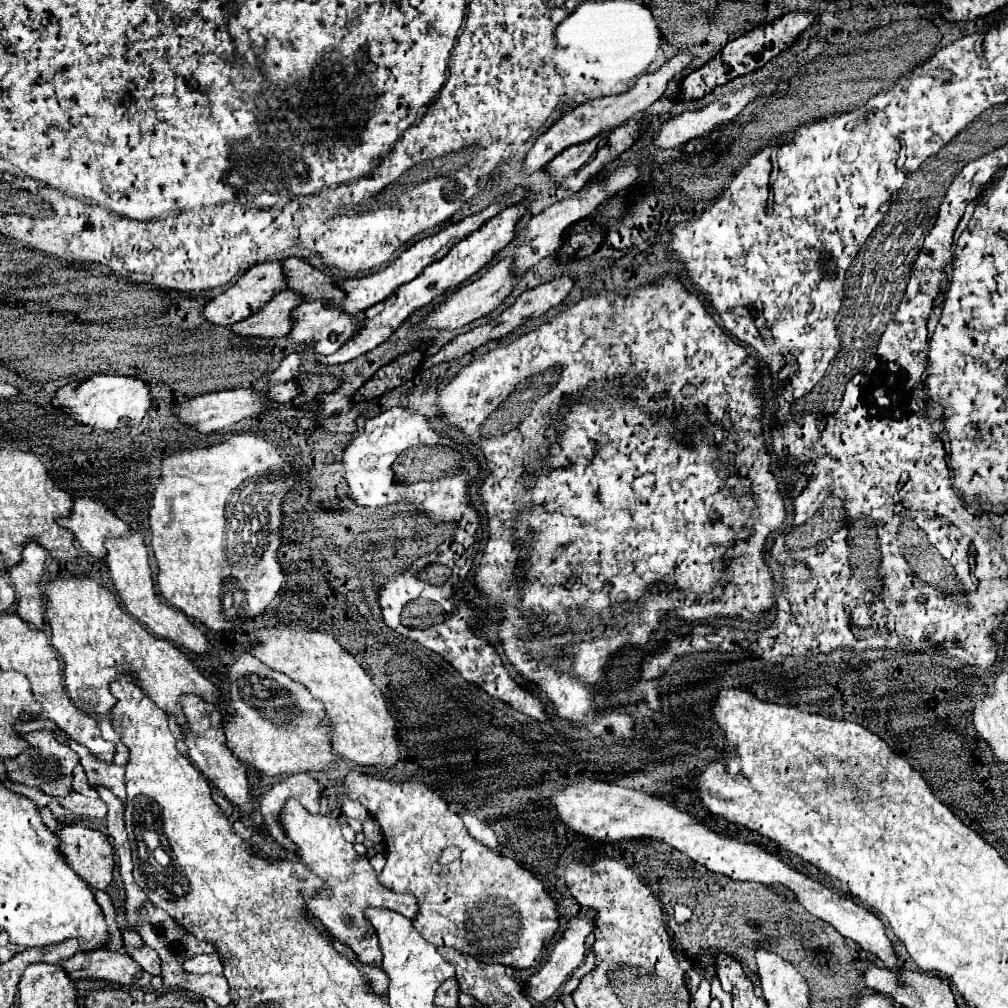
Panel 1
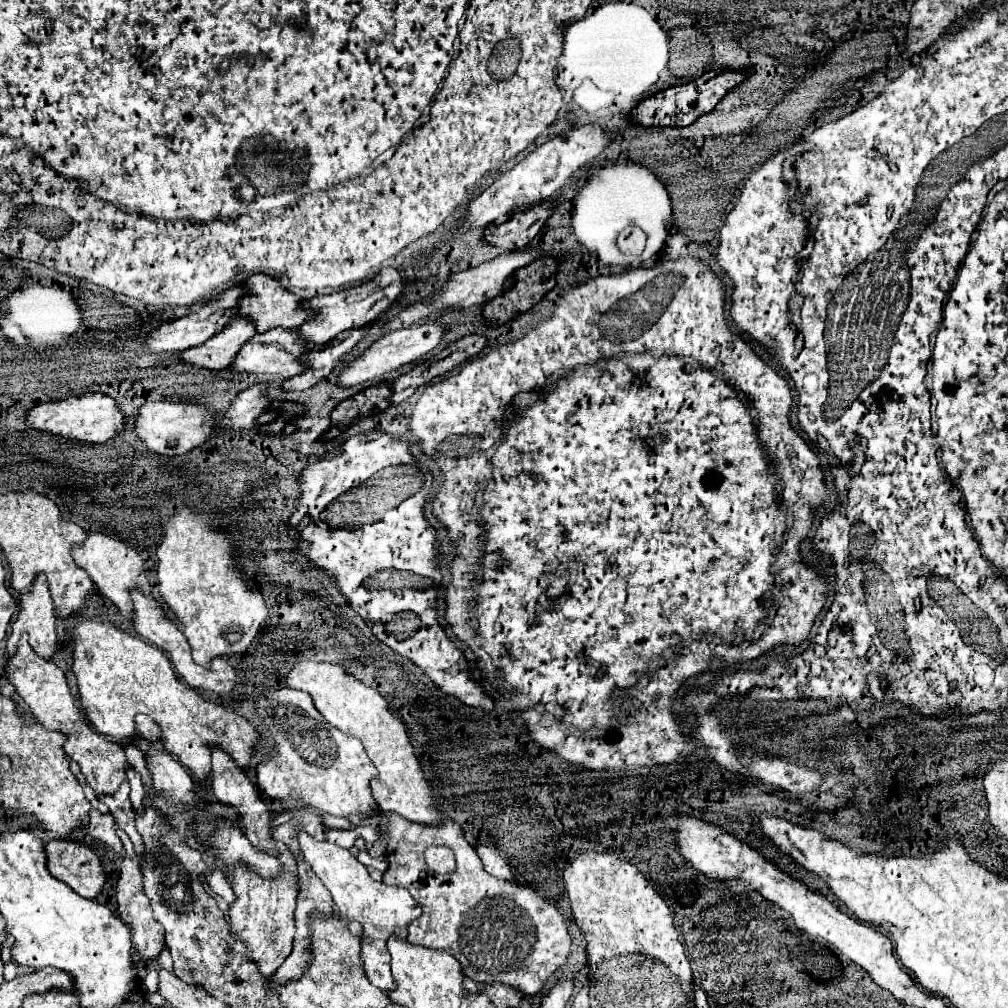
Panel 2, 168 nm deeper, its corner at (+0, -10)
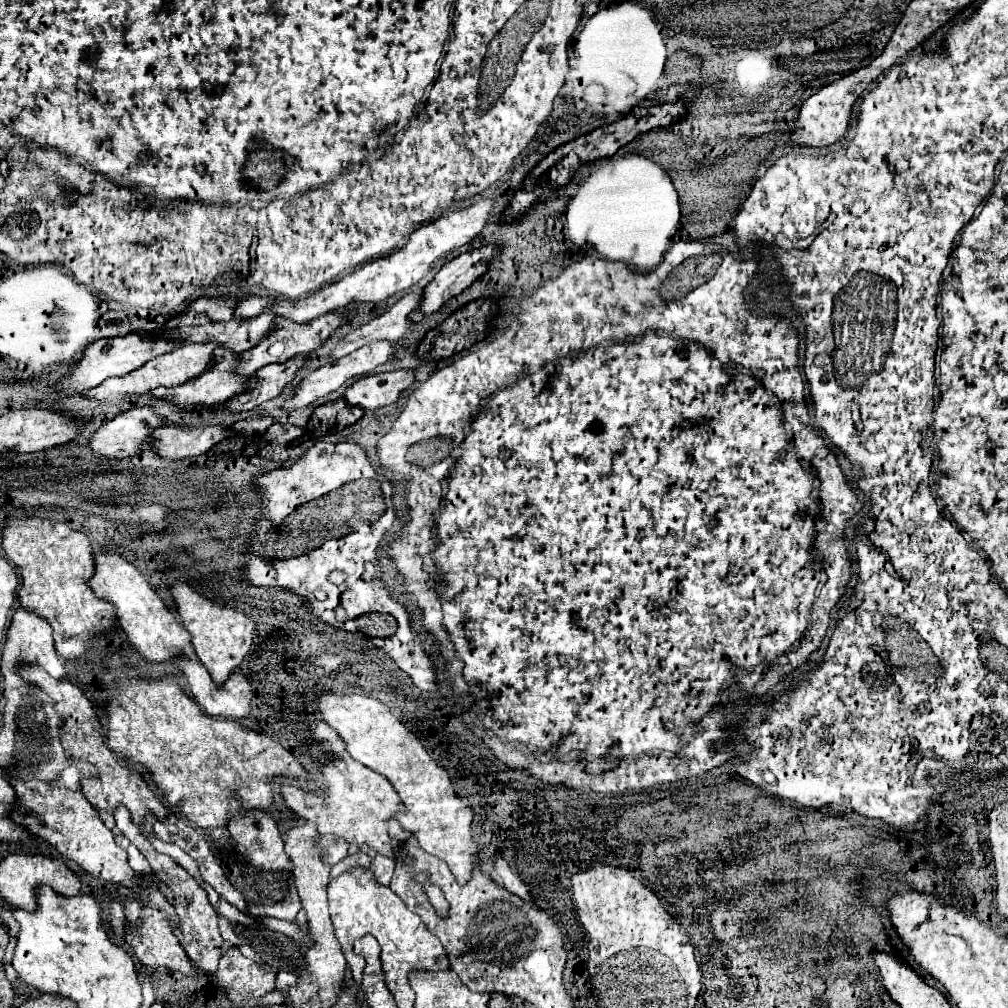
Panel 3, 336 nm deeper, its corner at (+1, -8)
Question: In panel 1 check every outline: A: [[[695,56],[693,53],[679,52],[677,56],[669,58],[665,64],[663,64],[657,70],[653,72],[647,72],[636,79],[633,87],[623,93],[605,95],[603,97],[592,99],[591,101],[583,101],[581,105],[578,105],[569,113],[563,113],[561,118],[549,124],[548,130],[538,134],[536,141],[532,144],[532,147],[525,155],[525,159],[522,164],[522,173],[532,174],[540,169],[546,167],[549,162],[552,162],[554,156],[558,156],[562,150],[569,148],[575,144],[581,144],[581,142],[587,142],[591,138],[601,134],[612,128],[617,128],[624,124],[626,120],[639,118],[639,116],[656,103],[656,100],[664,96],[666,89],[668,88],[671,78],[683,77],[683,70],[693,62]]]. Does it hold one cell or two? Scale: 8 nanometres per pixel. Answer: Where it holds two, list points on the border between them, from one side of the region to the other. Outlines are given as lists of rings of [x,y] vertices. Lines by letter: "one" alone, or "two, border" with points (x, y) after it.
A: one

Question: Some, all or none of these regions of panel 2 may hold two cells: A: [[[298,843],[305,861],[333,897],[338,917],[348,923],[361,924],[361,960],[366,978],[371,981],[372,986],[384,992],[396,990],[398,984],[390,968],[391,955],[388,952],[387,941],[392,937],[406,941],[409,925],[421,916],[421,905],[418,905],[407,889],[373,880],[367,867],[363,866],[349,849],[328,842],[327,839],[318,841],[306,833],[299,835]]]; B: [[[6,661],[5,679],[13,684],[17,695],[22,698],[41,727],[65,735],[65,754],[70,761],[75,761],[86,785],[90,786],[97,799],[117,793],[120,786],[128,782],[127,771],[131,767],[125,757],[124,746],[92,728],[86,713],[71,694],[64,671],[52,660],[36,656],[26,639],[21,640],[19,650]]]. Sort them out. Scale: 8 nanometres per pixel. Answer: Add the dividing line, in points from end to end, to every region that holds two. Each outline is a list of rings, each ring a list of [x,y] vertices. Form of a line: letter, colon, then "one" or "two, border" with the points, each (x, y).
A: one
B: one

